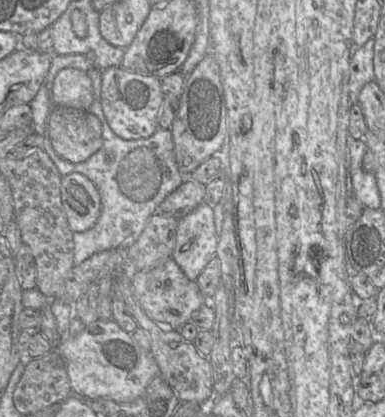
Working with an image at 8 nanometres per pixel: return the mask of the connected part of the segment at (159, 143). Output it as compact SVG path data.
M84 54L53 55L44 81L49 91L57 73L65 68L85 71L91 79L93 101L88 110L100 120L103 138L103 145L96 153L83 162L72 163L64 160L54 151L47 137L47 131L44 135L43 150L61 176L75 172L83 174L95 184L101 197L101 212L96 223L88 230L73 234L73 263L77 266L95 253L124 248L125 245L135 240L163 200L187 177L179 170L170 129L159 127L150 137L135 140L125 140L114 134L101 106L102 70L95 67Z

